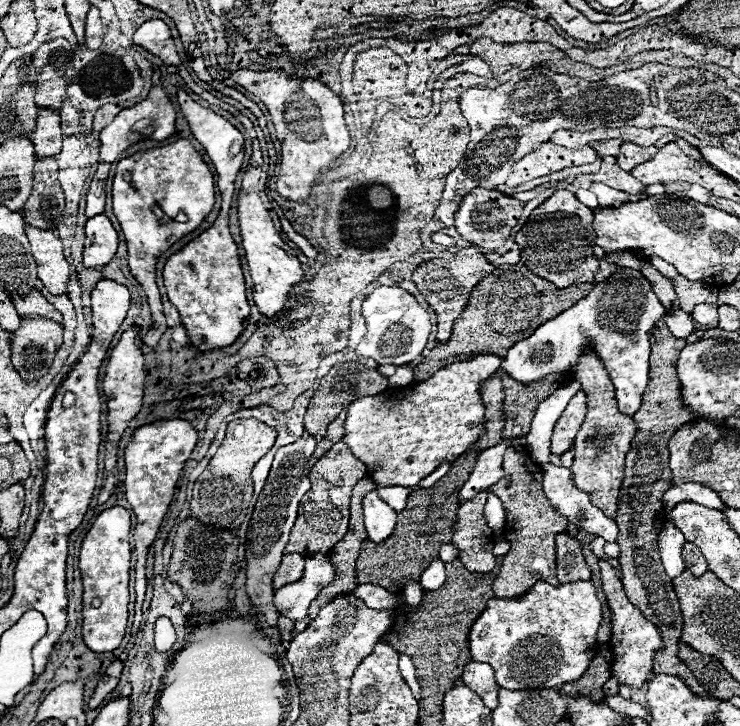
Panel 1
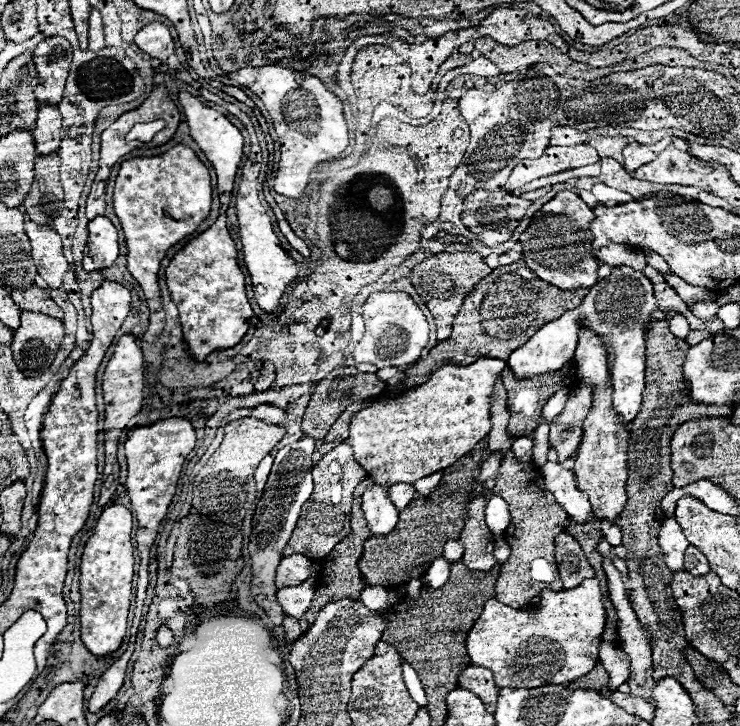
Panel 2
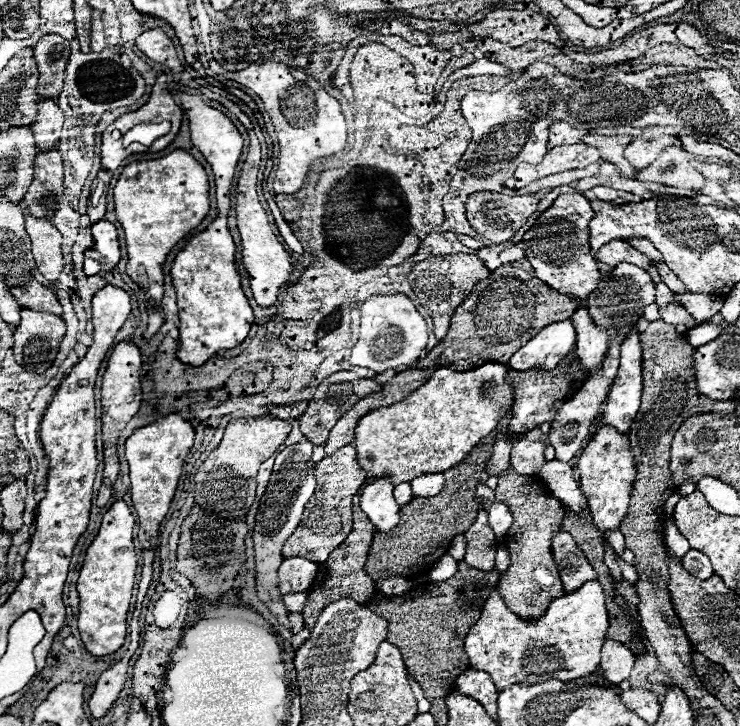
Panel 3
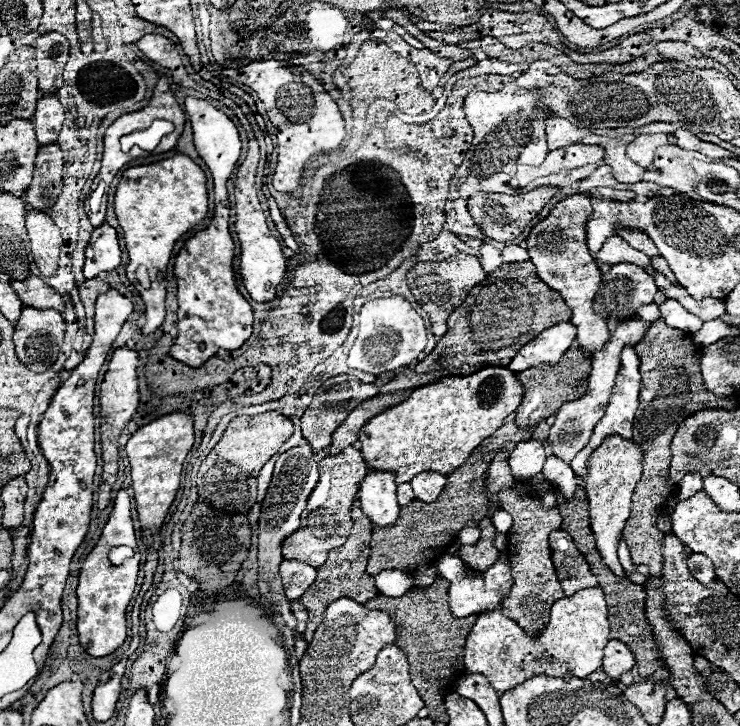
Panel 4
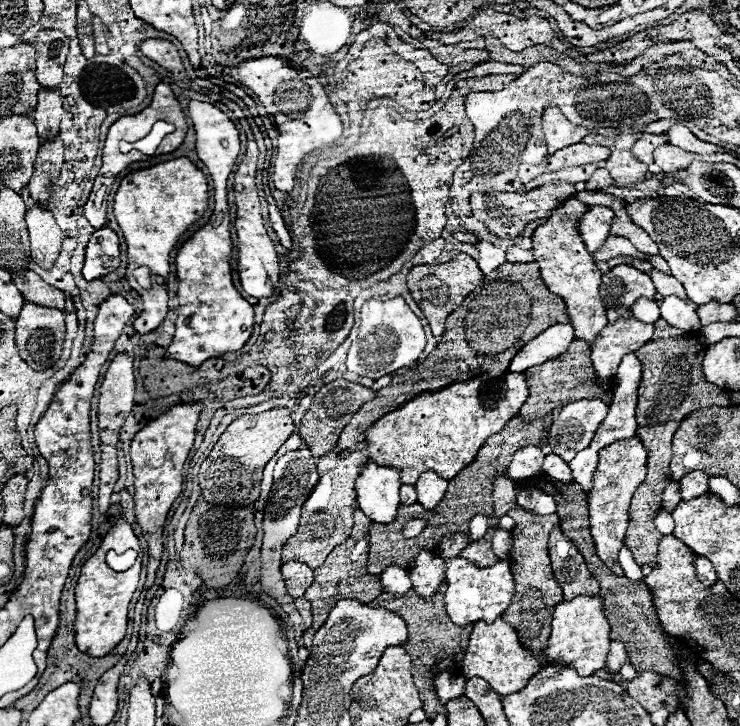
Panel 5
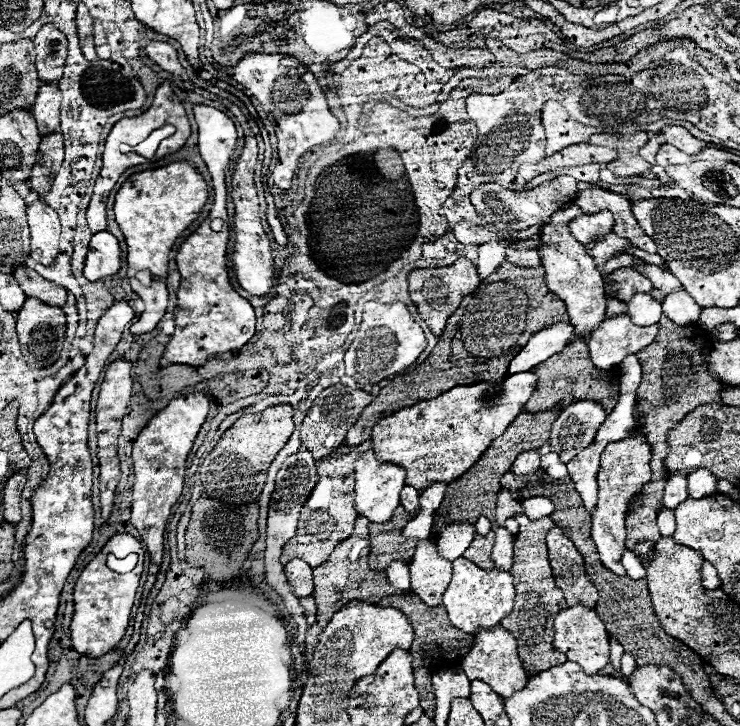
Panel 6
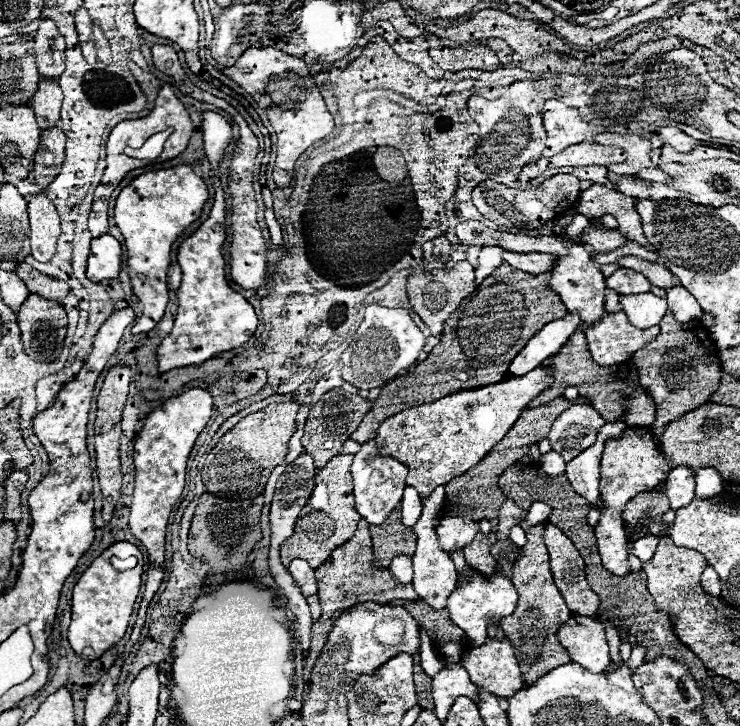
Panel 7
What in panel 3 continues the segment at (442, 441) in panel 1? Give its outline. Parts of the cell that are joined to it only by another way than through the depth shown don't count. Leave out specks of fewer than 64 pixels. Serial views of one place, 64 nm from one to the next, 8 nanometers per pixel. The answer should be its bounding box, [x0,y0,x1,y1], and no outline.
[354,362,512,486]

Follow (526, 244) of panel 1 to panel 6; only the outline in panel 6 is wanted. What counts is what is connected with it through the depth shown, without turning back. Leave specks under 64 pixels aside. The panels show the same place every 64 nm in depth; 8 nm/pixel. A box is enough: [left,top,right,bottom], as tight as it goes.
[538,202,606,338]

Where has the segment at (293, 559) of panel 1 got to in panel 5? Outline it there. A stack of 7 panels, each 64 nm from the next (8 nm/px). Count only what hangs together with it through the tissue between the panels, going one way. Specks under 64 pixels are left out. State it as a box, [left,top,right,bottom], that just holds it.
[282,560,314,598]

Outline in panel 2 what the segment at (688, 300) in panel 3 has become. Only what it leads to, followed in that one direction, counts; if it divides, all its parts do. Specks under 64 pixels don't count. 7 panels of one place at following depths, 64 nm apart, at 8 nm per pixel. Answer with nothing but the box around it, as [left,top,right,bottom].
[690,302,718,320]

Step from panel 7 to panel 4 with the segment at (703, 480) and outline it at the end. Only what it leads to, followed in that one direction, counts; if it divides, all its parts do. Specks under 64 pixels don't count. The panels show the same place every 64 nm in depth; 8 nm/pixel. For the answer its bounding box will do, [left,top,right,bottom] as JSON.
[676,474,702,500]

